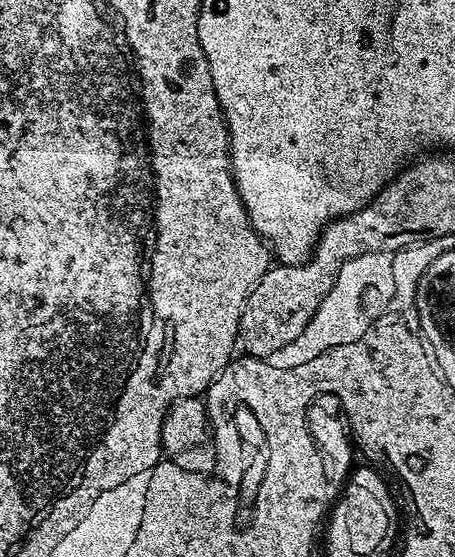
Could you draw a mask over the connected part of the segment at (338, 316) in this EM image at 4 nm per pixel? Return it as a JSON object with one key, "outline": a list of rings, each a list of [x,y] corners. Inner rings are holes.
{"outline":[[[368,251],[340,265],[313,320],[306,325],[299,337],[271,353],[267,361],[273,368],[297,368],[298,365],[307,364],[321,356],[323,350],[359,340],[372,320],[382,311],[381,306],[388,304],[389,297],[396,292],[391,268],[392,255],[384,251]]]}

